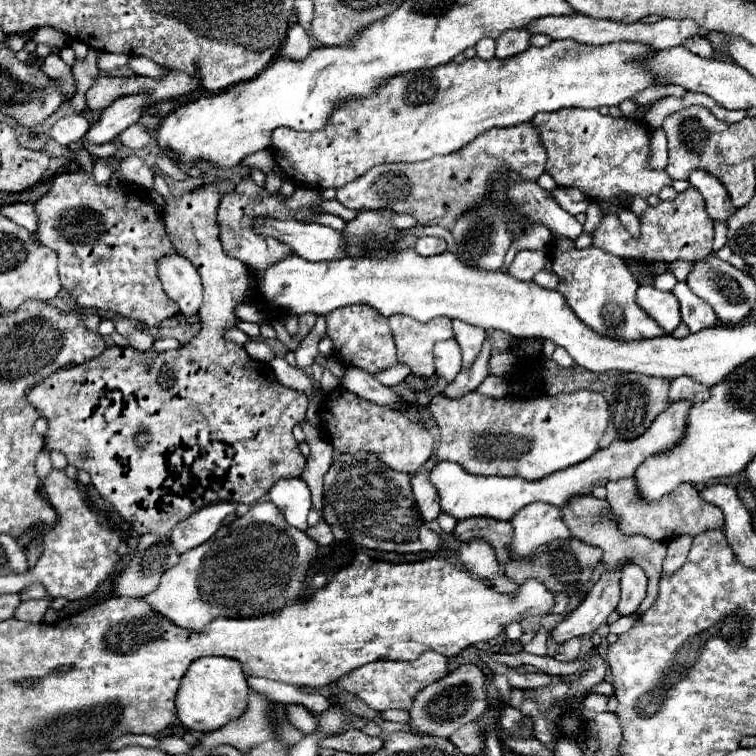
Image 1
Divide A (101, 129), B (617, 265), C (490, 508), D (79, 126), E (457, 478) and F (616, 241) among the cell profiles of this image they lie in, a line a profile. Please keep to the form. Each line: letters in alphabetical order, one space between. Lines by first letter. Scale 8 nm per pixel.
A
B
C E
D
F

